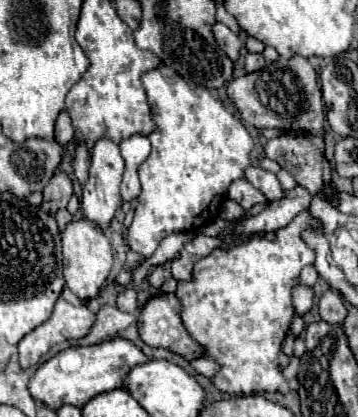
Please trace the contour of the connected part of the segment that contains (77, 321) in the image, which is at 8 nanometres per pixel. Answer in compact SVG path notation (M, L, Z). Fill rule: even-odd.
M59 298L51 318L41 326L37 326L33 332L29 332L17 344L19 366L23 370L29 366L35 366L39 358L49 352L51 346L85 336L93 324L93 316L95 314L85 304L73 306L63 298Z

